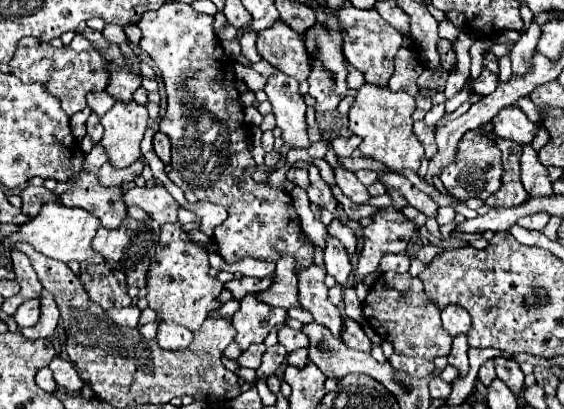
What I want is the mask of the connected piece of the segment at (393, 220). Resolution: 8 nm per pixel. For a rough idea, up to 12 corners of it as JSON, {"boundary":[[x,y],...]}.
{"boundary":[[408,202],[394,204],[364,228],[356,282],[374,272],[384,254],[405,251],[412,230],[401,210]]}

